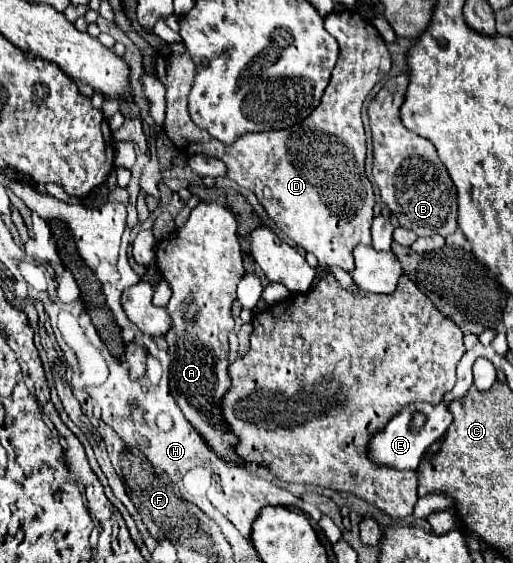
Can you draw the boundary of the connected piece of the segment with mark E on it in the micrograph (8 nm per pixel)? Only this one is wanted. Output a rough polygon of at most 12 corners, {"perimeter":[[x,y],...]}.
{"perimeter":[[410,403],[368,443],[376,463],[416,469],[452,423],[448,405]]}

